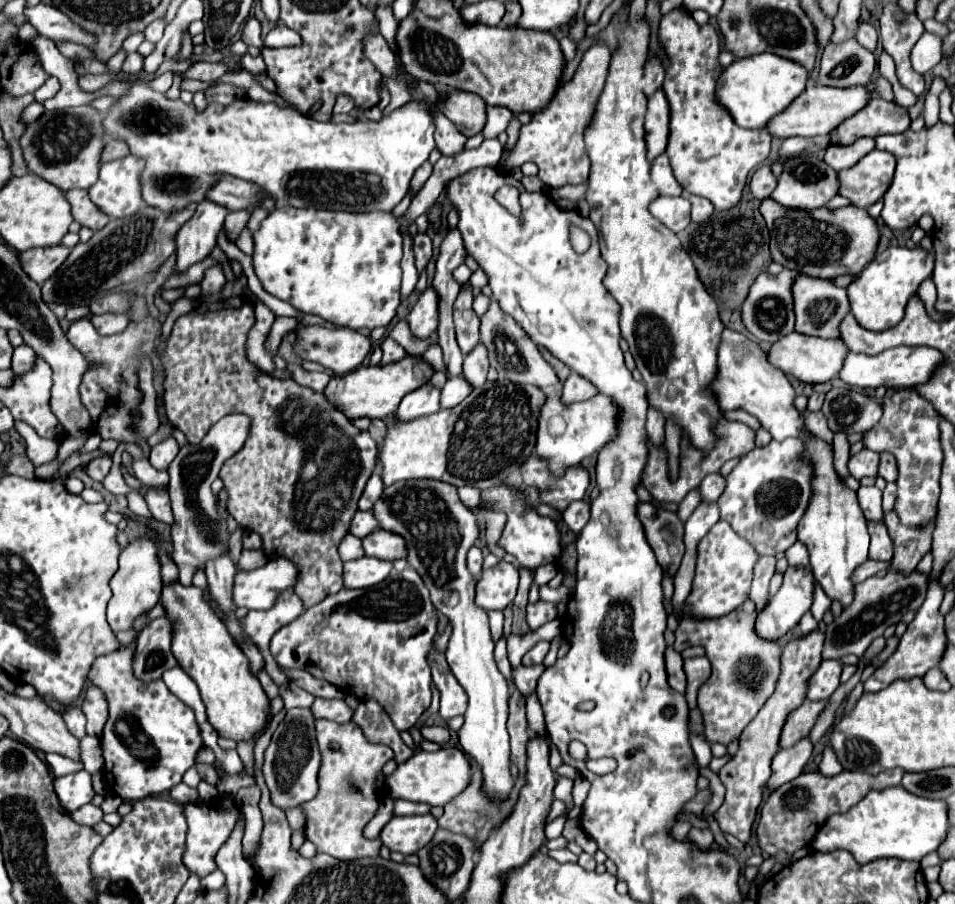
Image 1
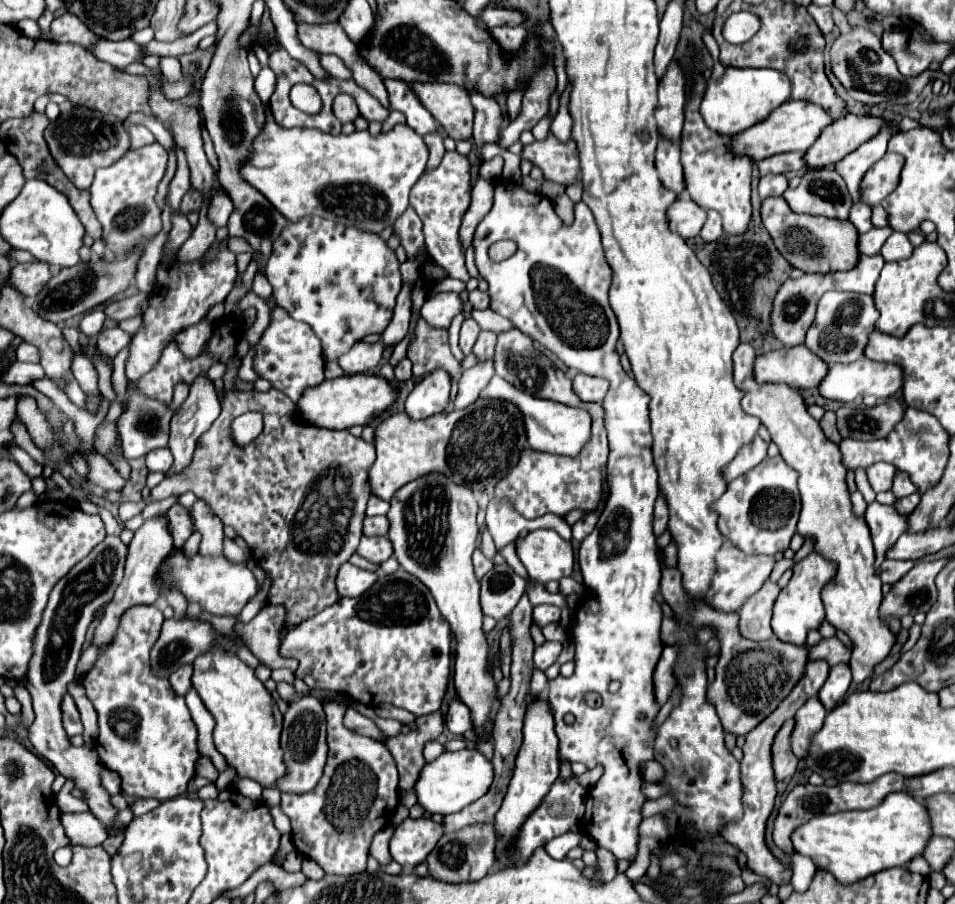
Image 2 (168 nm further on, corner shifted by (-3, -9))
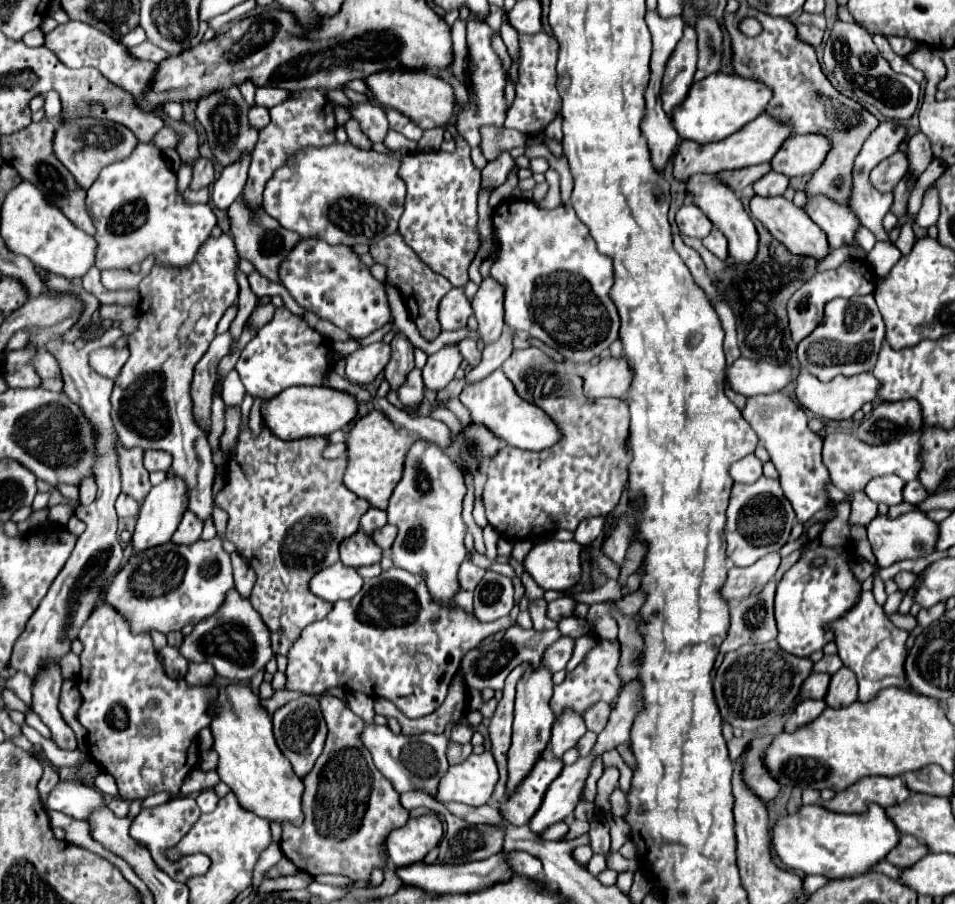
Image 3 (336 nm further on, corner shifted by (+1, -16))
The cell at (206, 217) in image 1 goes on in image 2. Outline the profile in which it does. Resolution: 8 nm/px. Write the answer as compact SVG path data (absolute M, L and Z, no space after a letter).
M228 195L216 197L216 201L210 201L210 205L208 205L208 219L216 229L228 225L230 213L232 213L232 201Z

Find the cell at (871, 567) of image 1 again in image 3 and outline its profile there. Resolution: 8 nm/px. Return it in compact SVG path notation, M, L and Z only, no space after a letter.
M900 572L900 574L894 576L894 580L896 580L898 588L904 592L904 590L910 590L910 586L914 586L916 574L912 574L912 572Z

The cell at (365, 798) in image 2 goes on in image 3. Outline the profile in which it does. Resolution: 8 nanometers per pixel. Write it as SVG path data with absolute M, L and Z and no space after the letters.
M330 694L320 696L320 708L328 724L328 738L314 768L304 776L304 824L300 828L282 824L280 848L284 856L296 864L298 870L308 872L310 876L342 874L352 880L368 880L374 868L386 866L386 838L394 828L400 828L408 822L410 812L400 804L398 792L392 788L392 784L388 784L388 780L384 780L384 776L380 776L380 770L374 766L368 748L360 742L360 734L364 732L366 722L356 716L344 700Z

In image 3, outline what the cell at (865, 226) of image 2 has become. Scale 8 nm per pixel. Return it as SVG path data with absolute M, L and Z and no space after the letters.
M860 226L860 230L858 230L858 242L860 242L860 246L862 246L866 252L870 252L870 250L874 248L874 244L876 244L876 238L872 236L872 232L868 232L868 228Z

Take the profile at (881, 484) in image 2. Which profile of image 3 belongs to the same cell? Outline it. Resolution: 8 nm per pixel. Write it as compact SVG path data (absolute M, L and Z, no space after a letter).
M890 474L890 476L882 476L882 478L874 478L868 482L866 486L866 494L870 500L874 502L882 502L886 506L894 506L902 502L902 488L904 488L904 480L900 480L898 476Z

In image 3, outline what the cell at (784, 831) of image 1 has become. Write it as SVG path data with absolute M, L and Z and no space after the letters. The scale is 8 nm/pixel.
M868 776L838 792L830 802L820 802L820 806L844 812L844 814L860 814L866 810L868 802L876 802L882 808L892 804L900 804L910 796L910 790L902 782L902 778L884 778L884 776Z

